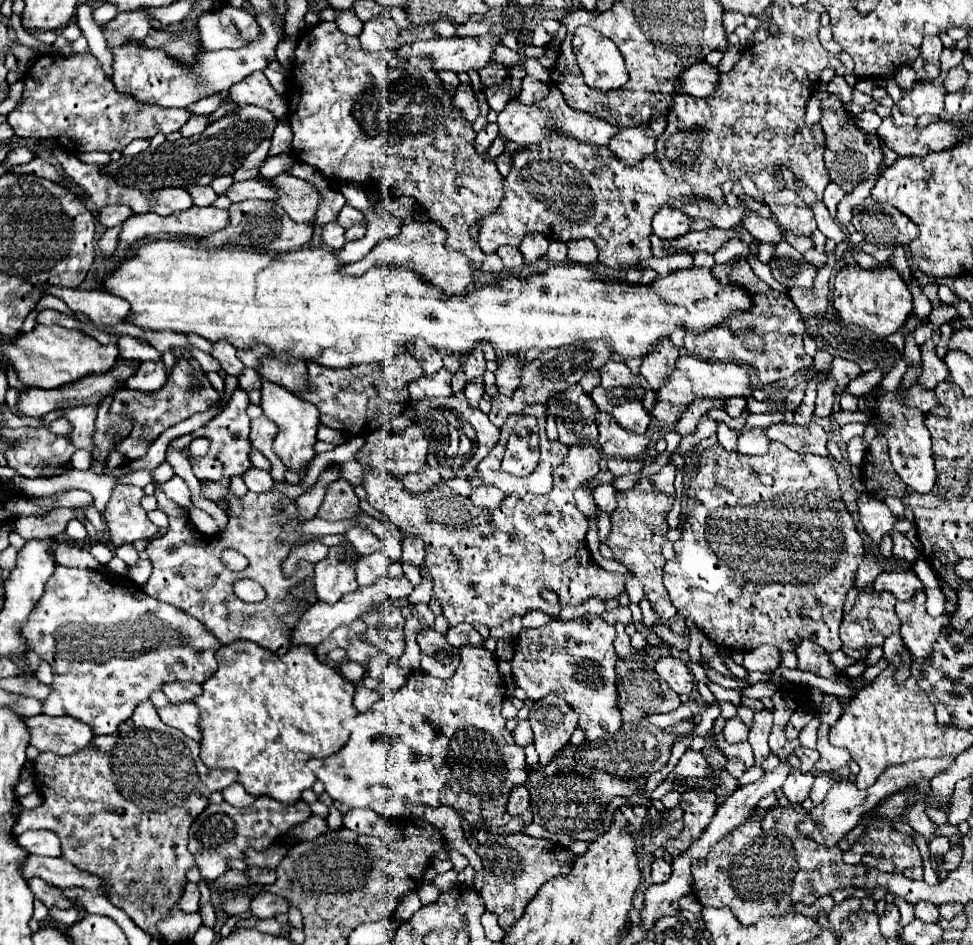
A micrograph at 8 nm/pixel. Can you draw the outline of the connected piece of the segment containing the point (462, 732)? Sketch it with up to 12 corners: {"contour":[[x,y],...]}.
{"contour":[[497,658],[413,674],[311,760],[349,808],[505,814],[527,780]]}

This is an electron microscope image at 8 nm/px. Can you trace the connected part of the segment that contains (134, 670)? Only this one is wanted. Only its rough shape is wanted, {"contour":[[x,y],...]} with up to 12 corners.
{"contour":[[55,566],[43,714],[113,734],[221,646],[131,578]]}

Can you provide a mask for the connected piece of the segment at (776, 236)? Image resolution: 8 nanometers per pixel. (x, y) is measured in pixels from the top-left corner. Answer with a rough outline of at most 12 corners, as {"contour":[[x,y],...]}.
{"contour":[[755,212],[743,216],[743,226],[759,242],[779,244],[785,232]]}

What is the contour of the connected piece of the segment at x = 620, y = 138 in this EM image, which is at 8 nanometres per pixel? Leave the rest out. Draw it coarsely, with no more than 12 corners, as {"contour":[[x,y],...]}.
{"contour":[[647,126],[621,130],[609,142],[627,164],[653,154]]}

